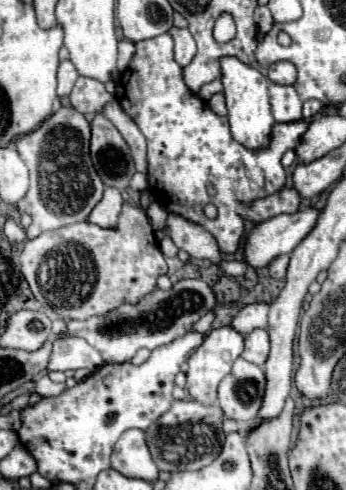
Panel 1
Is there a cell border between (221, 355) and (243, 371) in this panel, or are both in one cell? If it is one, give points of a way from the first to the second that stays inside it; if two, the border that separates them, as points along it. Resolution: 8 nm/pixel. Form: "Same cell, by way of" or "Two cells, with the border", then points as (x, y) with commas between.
Two cells, with the border (218, 404), (219, 400), (217, 397), (217, 391), (220, 382), (232, 371), (234, 362), (239, 357), (241, 357)

